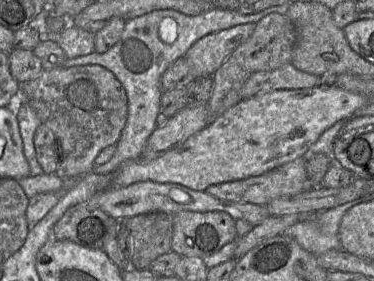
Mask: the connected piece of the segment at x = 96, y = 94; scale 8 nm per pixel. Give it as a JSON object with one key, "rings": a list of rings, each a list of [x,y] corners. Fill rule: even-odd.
{"rings":[[[84,65],[43,70],[34,80],[21,84],[20,97],[35,111],[40,122],[54,134],[60,146],[60,157],[55,175],[65,181],[79,180],[93,172],[94,161],[106,147],[116,144],[125,127],[128,113],[127,94],[115,75],[99,65]]]}

